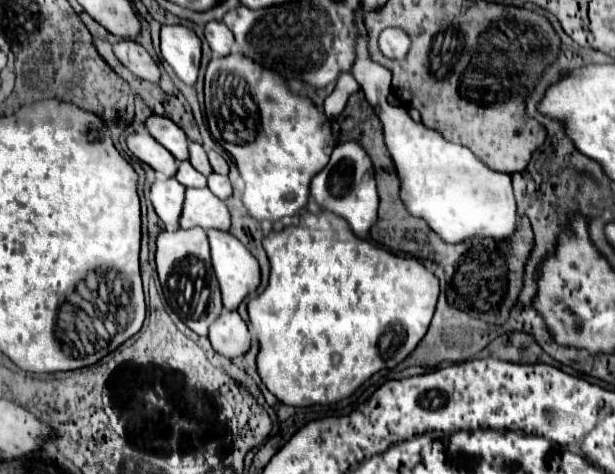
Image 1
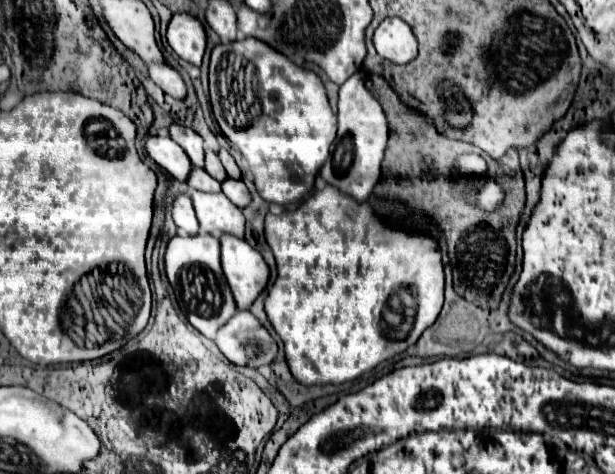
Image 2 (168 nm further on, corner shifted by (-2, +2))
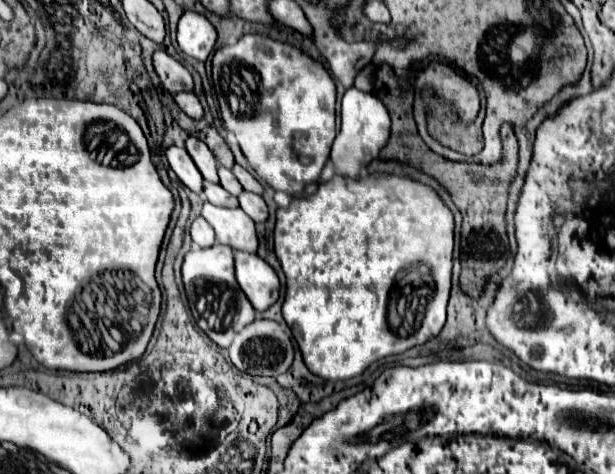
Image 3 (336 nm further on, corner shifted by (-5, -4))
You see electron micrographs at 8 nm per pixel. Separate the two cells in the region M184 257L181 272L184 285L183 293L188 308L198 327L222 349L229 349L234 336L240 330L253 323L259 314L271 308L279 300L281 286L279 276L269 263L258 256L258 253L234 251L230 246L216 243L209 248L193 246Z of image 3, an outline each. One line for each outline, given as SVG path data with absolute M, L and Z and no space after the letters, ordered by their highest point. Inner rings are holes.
M216 243L209 248L193 246L184 256L181 267L182 282L188 308L198 327L220 348L229 349L234 336L245 326L255 321L259 313L237 283L234 268L234 250L230 246Z
M234 251L234 268L237 283L256 312L265 312L279 300L279 276L258 253Z

